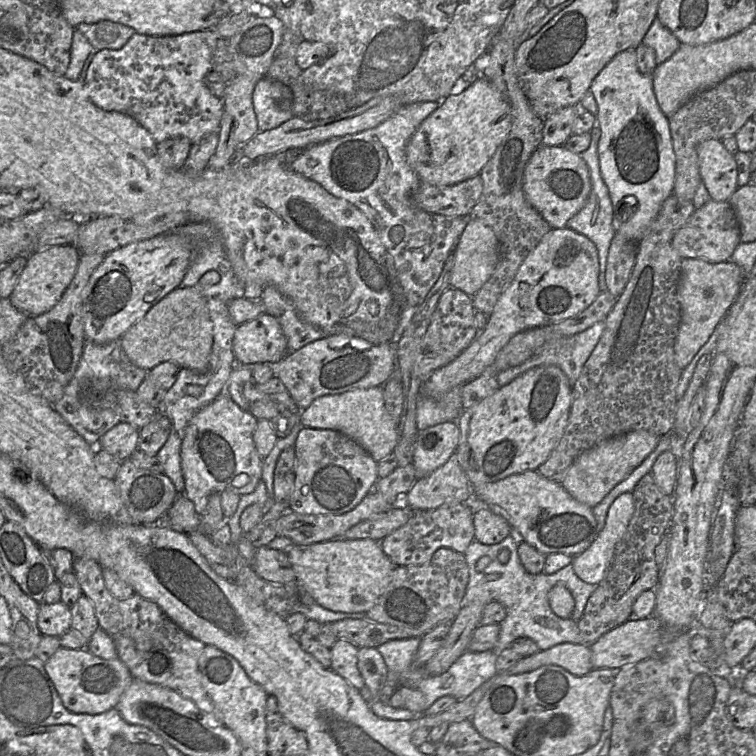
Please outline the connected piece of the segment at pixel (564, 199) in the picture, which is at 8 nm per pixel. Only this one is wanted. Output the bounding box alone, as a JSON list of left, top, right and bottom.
[523,145,591,229]

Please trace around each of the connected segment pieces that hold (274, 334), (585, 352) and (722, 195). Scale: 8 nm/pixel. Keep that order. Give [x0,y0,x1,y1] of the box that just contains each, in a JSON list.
[[233,314,288,365],[496,321,605,387],[697,139,738,201]]

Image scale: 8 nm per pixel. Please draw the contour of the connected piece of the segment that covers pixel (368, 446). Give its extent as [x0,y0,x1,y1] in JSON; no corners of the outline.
[299,386,399,463]

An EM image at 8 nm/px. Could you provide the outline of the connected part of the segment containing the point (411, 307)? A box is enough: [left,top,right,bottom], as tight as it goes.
[289,102,469,345]

